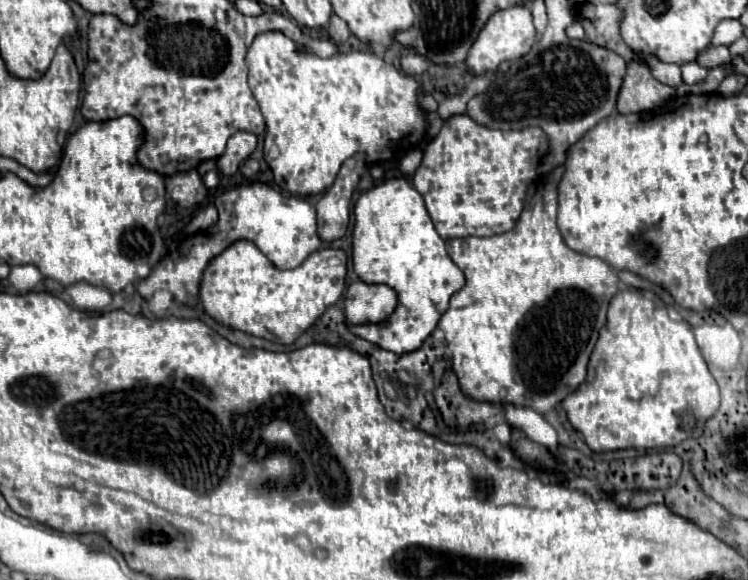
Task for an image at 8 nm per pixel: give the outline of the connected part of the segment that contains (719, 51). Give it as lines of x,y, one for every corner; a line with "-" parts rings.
709,47
705,51
701,51
701,55
697,55
695,59
701,67
717,67
717,65
727,65
731,63
731,53
727,47

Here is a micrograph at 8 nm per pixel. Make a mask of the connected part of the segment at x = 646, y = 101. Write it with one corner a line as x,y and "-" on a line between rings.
629,63
627,75
623,79
623,87
617,99
619,113
639,113
651,111
665,103
667,99
675,97
675,87
669,87
649,73
649,69
641,63

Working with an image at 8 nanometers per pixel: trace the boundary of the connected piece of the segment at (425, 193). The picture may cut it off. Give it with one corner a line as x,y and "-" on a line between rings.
465,113
453,115
425,147
421,165
413,175
413,185
425,199
435,229
445,241
505,233
515,227
523,211
527,183
537,177
537,165
545,151
547,135
539,127
503,133
473,123

